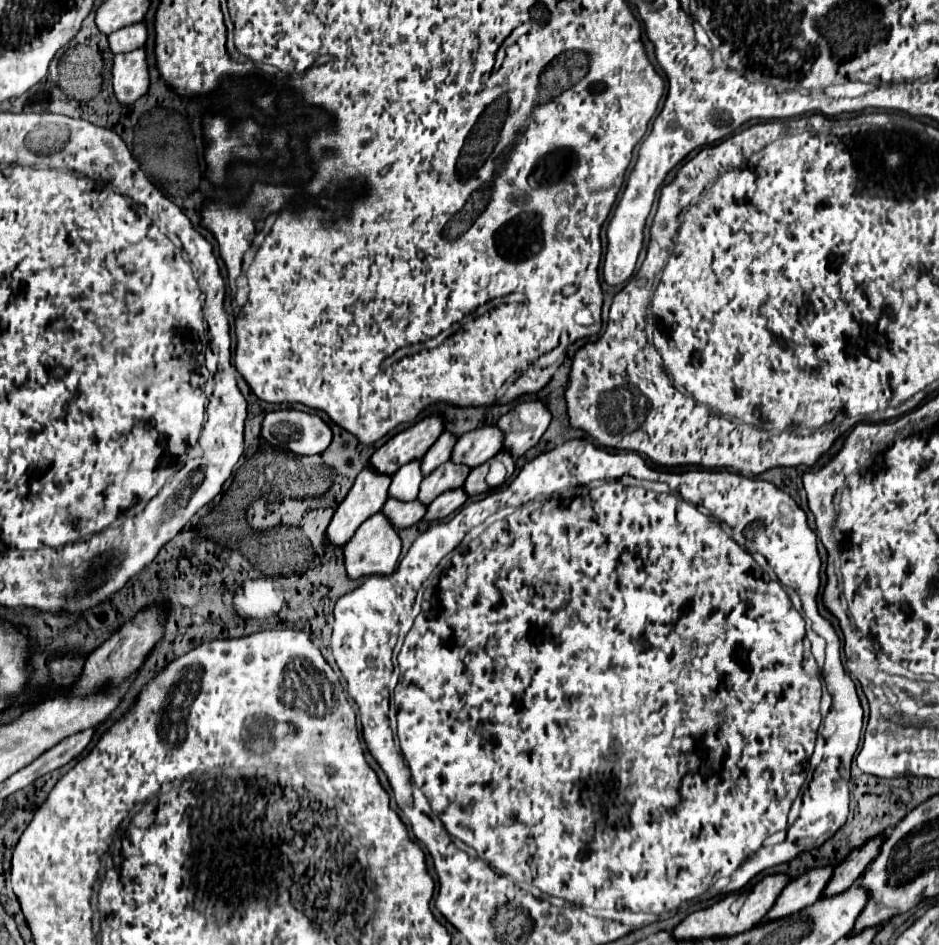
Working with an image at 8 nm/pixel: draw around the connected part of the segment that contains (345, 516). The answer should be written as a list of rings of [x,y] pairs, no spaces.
[[[366,467],[334,511],[326,527],[326,545],[344,547],[344,543],[350,541],[350,537],[366,519],[370,519],[374,513],[380,513],[382,505],[388,499],[388,487],[388,475],[378,475]]]

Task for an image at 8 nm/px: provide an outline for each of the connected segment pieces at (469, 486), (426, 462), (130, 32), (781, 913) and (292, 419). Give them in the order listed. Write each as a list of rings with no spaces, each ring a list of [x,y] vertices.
[[[486,463],[486,465],[478,465],[478,469],[472,469],[470,471],[470,475],[466,477],[466,481],[464,481],[464,493],[466,495],[480,495],[480,493],[484,493],[484,491],[488,491],[488,485],[484,483],[484,477],[486,477],[486,473],[488,473],[488,467],[490,467],[490,463]]]
[[[442,433],[436,439],[436,443],[422,457],[422,475],[424,477],[428,477],[438,465],[442,465],[442,463],[446,463],[450,459],[454,443],[456,443],[456,437],[452,433]]]
[[[136,23],[136,25],[130,25],[130,27],[124,27],[124,29],[118,29],[118,31],[110,33],[108,35],[108,45],[110,45],[110,51],[114,55],[128,53],[128,51],[134,51],[138,47],[144,47],[146,37],[148,37],[146,25]]]
[[[820,867],[790,881],[778,895],[778,901],[774,903],[770,913],[760,921],[760,925],[764,925],[764,921],[788,917],[790,913],[800,913],[806,905],[818,901],[818,897],[822,895],[822,887],[826,887],[826,881],[832,877],[832,871],[834,867]]]
[[[278,409],[264,415],[260,437],[272,447],[296,455],[316,455],[330,445],[332,431],[318,415]]]

